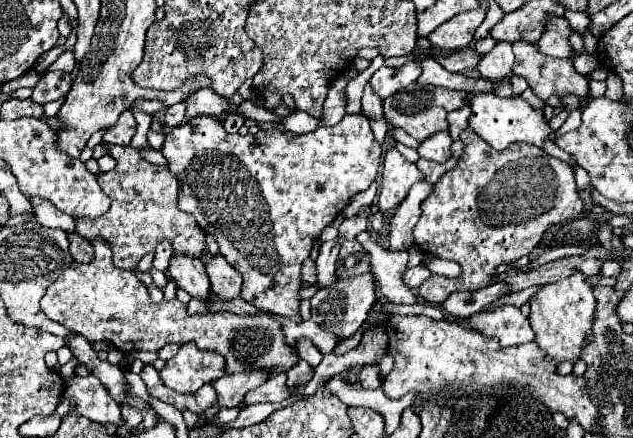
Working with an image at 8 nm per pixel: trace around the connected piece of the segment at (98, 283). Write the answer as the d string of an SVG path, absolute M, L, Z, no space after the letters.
M103 237L93 239L95 257L87 265L73 261L57 281L47 289L41 299L41 311L77 331L89 343L109 341L121 351L159 351L167 343L187 343L195 341L201 349L215 351L225 357L227 373L251 371L251 369L273 369L287 371L297 363L291 347L285 343L283 331L277 321L255 315L241 317L227 311L217 313L197 313L189 315L185 305L177 299L153 303L147 287L135 277L133 271L119 269L113 265L113 249Z

